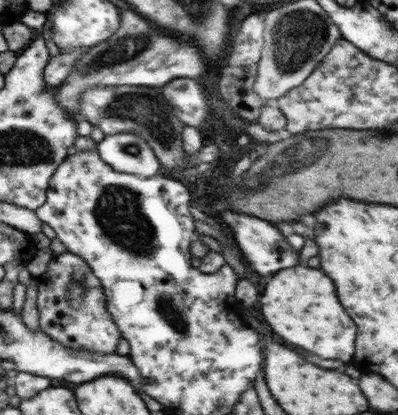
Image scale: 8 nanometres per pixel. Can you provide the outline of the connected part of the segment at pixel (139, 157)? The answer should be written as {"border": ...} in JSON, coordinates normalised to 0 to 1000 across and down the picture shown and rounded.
{"border":[[[302,320],[264,325],[244,345],[244,364],[276,400],[304,419],[347,419],[377,429],[405,417],[402,390],[384,361],[347,323]]]}

